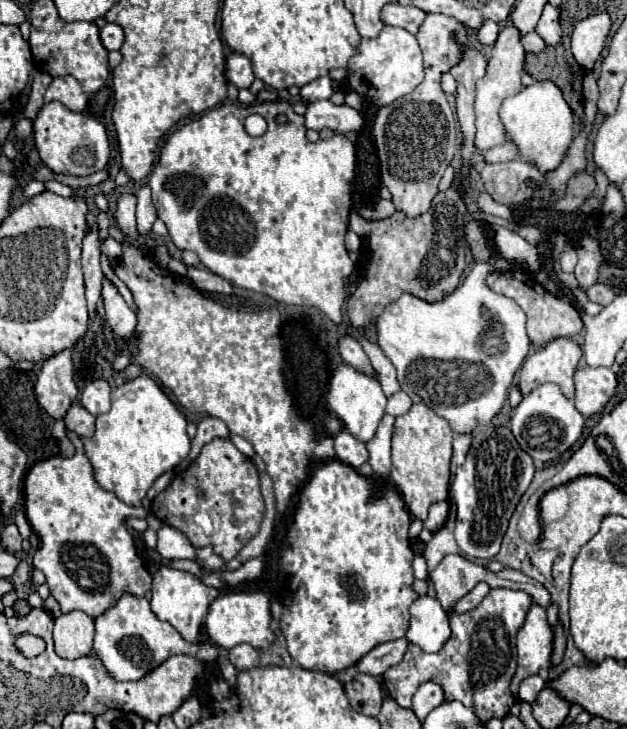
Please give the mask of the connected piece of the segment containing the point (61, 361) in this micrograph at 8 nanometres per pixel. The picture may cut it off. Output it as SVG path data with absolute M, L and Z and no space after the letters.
M62 350L60 354L42 362L38 380L34 384L34 394L38 404L54 419L65 417L78 396L72 350Z

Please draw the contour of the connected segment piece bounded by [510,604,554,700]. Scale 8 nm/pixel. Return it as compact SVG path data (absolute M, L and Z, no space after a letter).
M532 604L528 610L524 626L518 630L516 646L518 646L518 670L512 678L510 690L516 700L518 698L518 686L524 678L538 674L550 666L550 654L552 654L552 628L546 620L546 610L542 606Z

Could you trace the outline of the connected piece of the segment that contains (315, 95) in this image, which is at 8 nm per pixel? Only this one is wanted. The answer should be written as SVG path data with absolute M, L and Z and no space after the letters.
M328 76L316 78L310 84L300 88L300 96L304 102L316 102L316 100L328 100L334 94L334 84Z

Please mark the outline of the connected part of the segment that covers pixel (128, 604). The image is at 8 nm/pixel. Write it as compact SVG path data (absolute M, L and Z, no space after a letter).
M124 594L116 606L106 610L96 618L96 636L94 636L94 652L102 660L104 668L112 678L120 682L134 682L144 678L144 674L152 672L164 660L174 654L188 654L203 662L218 662L220 652L210 642L188 642L184 640L174 626L158 620L150 610L146 598Z

